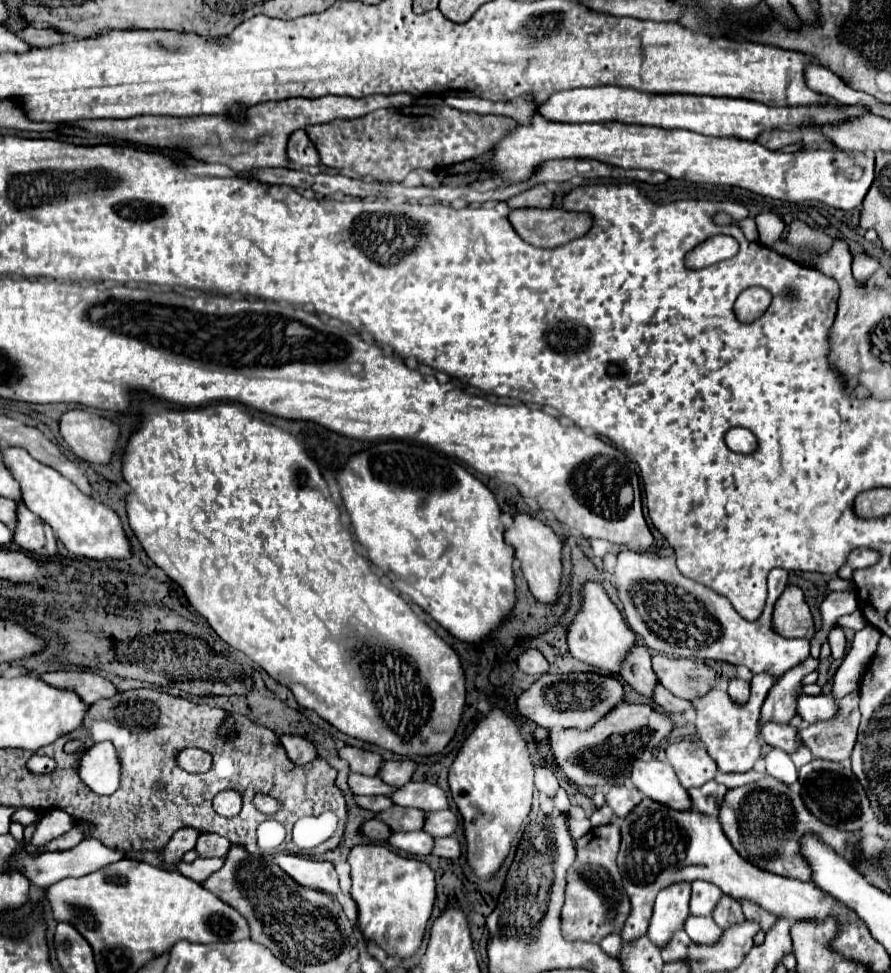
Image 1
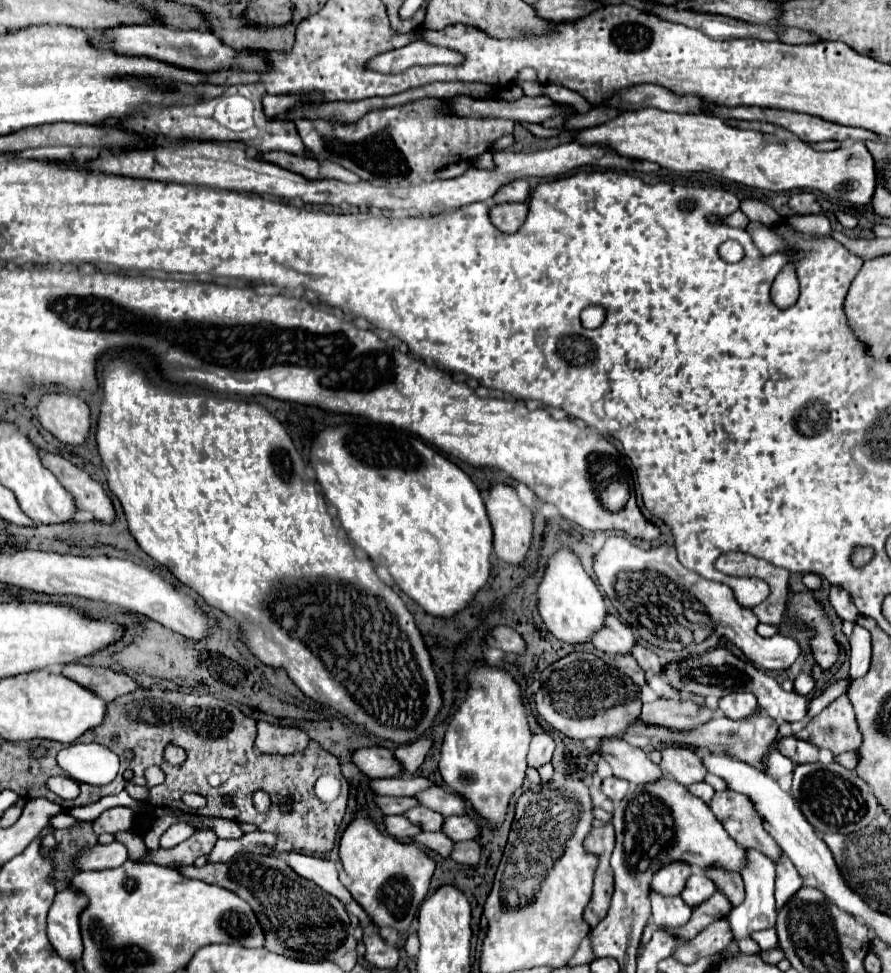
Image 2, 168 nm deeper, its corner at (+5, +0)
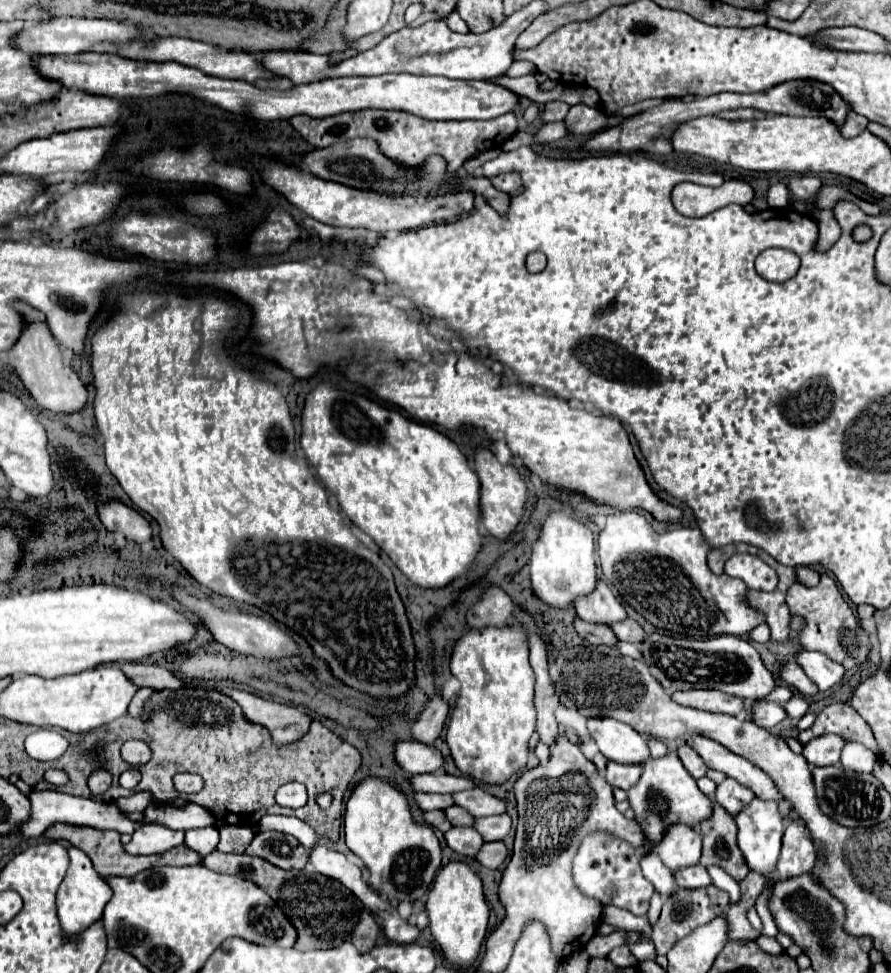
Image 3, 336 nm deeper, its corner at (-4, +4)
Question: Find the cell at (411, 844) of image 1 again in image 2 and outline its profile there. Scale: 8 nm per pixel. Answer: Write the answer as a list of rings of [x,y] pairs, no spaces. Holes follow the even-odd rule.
[[[422,832],[418,834],[418,838],[414,838],[418,844],[434,850],[436,854],[448,858],[454,850],[454,842],[444,834],[444,832]]]

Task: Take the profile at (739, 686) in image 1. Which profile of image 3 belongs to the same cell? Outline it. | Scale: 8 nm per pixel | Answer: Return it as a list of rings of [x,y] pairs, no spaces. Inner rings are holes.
[[[761,700],[747,702],[745,712],[747,710],[751,710],[751,720],[761,728],[773,728],[787,716],[785,710],[775,702],[761,702]]]

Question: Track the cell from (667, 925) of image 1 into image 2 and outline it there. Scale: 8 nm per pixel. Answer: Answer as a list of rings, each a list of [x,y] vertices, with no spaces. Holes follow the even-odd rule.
[[[670,862],[654,874],[652,888],[658,890],[660,894],[666,894],[666,896],[680,896],[682,886],[686,884],[686,878],[692,872],[694,872],[692,866],[686,862]]]

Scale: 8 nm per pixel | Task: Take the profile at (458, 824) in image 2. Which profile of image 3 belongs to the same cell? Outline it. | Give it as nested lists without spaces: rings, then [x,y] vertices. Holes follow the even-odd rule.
[[[507,814],[501,816],[485,816],[485,818],[475,818],[475,830],[483,836],[485,842],[491,840],[503,840],[509,834],[511,828],[511,818]]]

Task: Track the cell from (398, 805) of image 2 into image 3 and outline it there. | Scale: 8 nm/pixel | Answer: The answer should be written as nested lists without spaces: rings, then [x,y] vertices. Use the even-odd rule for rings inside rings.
[[[423,792],[415,794],[415,802],[423,812],[425,810],[443,810],[453,804],[451,794],[423,794]]]

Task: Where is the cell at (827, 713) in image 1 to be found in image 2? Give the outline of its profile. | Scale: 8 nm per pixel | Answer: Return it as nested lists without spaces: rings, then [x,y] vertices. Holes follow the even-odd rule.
[[[722,646],[708,650],[704,654],[694,654],[688,658],[666,662],[662,668],[662,676],[668,680],[668,684],[674,690],[680,690],[684,694],[698,694],[702,698],[710,698],[710,696],[724,698],[734,692],[752,692],[758,698],[760,708],[778,722],[782,722],[782,720],[798,722],[808,712],[808,700],[804,696],[800,696],[796,692],[784,692],[772,676],[764,674],[752,662],[738,658],[728,648],[722,648]]]

